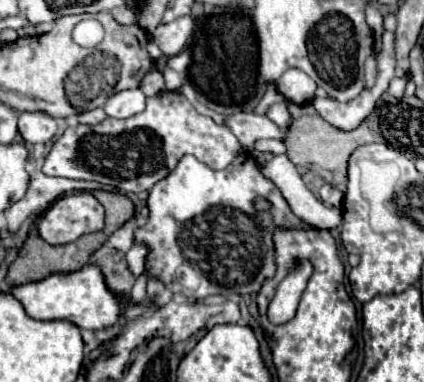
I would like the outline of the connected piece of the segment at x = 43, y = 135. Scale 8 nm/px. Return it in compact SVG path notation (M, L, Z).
M19 113L19 133L27 145L49 143L57 133L57 123L45 113Z

